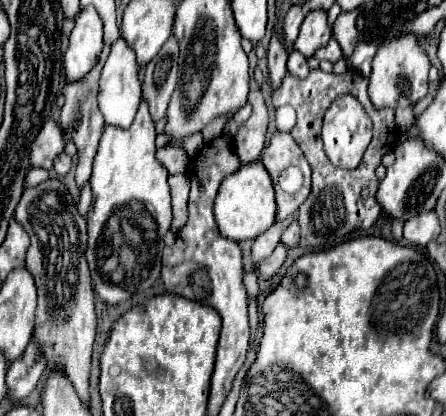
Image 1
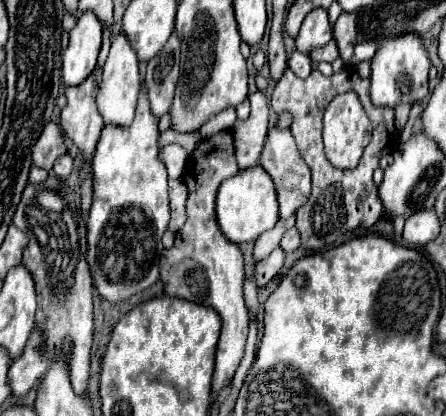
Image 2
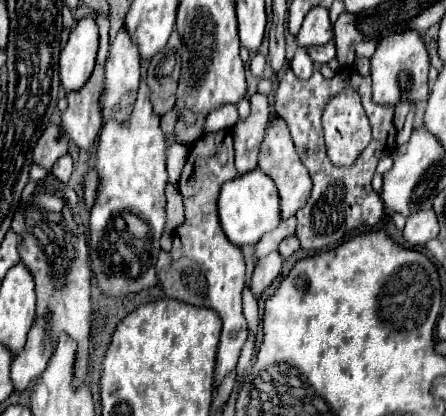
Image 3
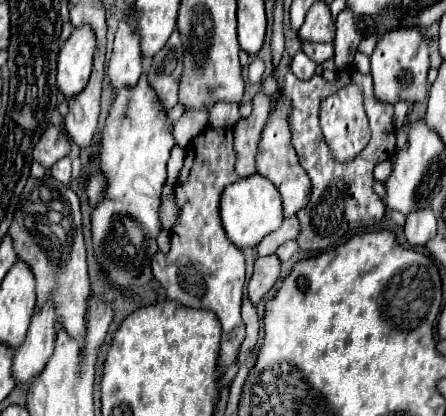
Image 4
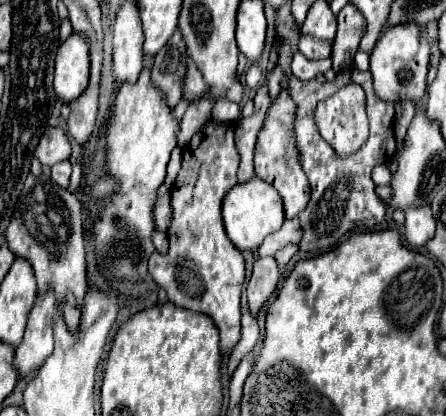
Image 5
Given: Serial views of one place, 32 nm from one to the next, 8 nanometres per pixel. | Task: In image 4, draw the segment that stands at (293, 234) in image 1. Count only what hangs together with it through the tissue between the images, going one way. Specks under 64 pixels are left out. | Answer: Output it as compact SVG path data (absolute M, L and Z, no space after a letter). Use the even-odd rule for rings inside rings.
M290 240L288 244L282 244L282 246L278 248L276 256L278 256L280 262L286 262L286 260L290 260L290 256L292 256L294 252L298 252L298 242L292 242L292 240Z

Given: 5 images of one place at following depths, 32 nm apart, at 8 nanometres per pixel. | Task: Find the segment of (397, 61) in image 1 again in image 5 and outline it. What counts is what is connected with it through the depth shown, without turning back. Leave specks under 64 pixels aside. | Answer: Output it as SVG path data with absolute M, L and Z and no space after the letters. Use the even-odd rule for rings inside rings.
M396 24L382 30L370 54L370 72L374 78L376 96L380 96L386 102L402 102L402 100L420 102L426 96L428 58L430 46L418 24Z

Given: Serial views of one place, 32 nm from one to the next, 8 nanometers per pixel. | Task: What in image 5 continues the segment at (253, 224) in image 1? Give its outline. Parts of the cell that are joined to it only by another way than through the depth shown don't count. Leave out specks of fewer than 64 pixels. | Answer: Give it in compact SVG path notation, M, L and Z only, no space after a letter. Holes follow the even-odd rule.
M256 176L246 184L236 184L232 188L232 192L228 192L228 196L224 198L224 204L222 204L222 218L224 218L224 228L226 228L228 238L240 252L258 250L258 246L264 242L264 238L268 234L280 230L280 226L286 220L280 194L276 194L276 190L270 184L264 184L264 180L260 180Z

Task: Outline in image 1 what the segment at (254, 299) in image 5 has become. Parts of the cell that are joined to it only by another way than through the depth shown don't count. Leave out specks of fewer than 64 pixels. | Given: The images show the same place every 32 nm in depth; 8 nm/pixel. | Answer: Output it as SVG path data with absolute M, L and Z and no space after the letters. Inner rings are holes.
M278 244L276 250L274 250L268 258L264 258L264 260L258 264L258 268L256 268L258 278L264 280L264 282L270 280L270 278L280 270L280 266L284 264L284 258L286 258L286 248L284 248L282 244Z

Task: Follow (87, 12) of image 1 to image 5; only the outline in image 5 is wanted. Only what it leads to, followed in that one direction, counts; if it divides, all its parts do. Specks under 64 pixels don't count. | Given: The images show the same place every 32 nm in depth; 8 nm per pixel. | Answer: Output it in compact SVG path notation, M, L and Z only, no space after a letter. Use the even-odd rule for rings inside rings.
M72 34L56 52L54 92L62 104L76 102L88 86L88 44Z

